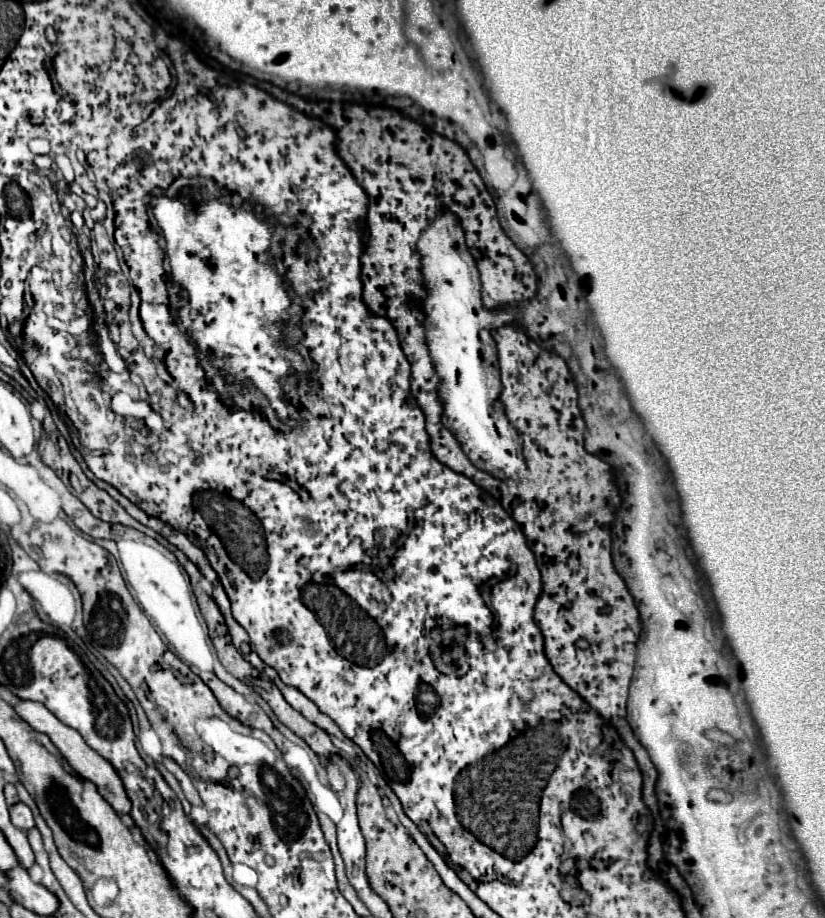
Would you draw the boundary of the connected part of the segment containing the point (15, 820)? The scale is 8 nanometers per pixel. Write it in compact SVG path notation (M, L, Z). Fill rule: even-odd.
M18 802L10 808L10 818L12 818L12 824L24 832L28 832L32 826L34 826L34 818L32 818L32 812L26 804Z

